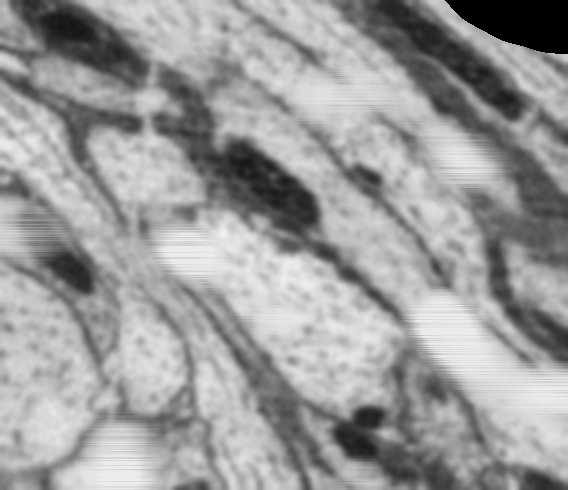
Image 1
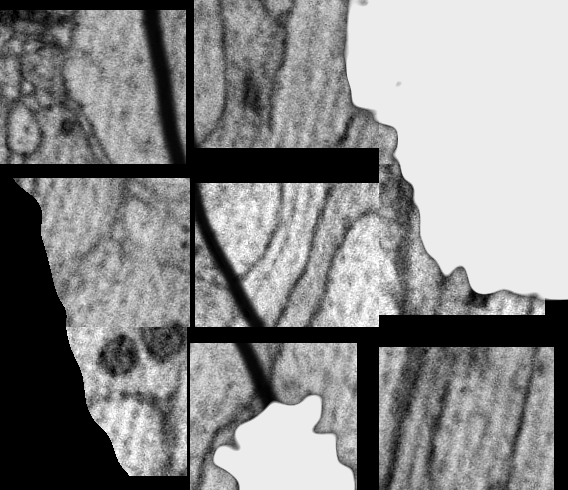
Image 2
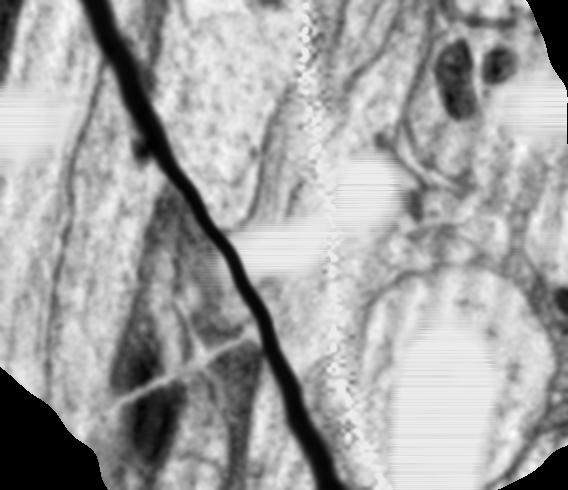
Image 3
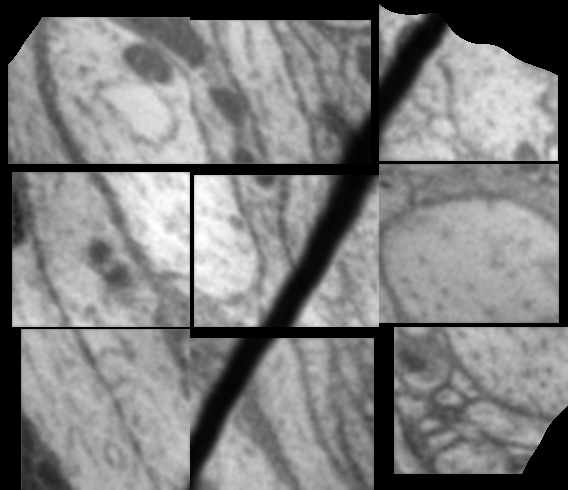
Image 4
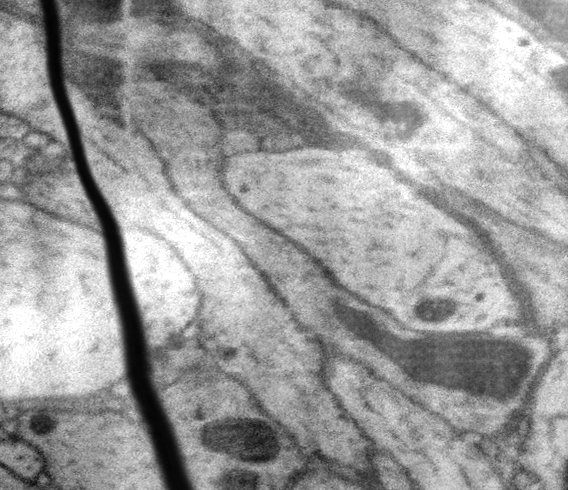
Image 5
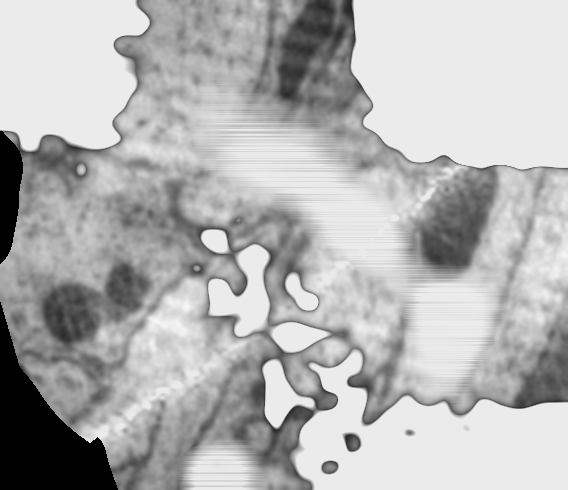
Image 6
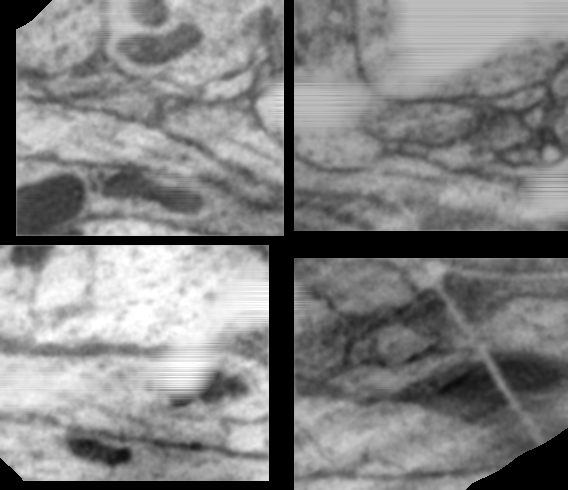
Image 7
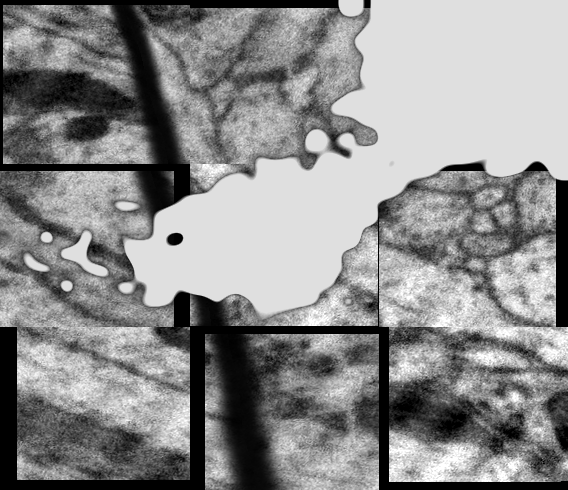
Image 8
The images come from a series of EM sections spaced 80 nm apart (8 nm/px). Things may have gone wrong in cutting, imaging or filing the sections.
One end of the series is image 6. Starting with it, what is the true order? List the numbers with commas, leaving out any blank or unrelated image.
6, 1, 8, 2, 5, 3, 7, 4

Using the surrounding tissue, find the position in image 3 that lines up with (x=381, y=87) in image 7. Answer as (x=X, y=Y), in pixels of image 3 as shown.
(x=388, y=296)

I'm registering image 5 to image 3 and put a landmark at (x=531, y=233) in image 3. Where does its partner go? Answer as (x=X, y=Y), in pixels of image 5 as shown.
(x=130, y=428)

